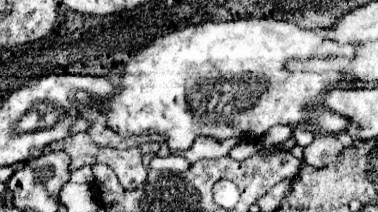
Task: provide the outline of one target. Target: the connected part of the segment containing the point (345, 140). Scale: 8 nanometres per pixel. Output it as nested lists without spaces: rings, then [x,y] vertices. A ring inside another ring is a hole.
[[[346,132],[340,134],[320,134],[304,148],[304,162],[316,168],[324,168],[334,162],[344,148],[352,144],[352,138]]]

